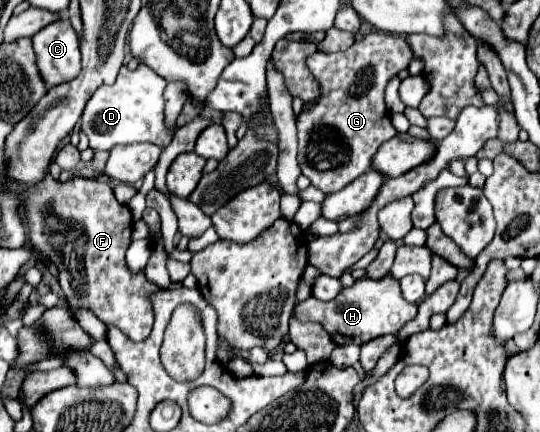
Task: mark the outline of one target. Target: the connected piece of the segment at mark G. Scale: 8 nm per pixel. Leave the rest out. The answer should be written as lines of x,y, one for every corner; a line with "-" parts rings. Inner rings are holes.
372,32
364,36
360,42
354,42
346,52
338,54
316,52
306,60
312,74
318,78
322,86
318,104
304,106
302,114
298,116
298,164
302,168
302,174
310,178
312,186
322,190
324,194
330,194
342,190
346,184
350,184
366,170
370,170
372,156
380,148
380,144
398,134
390,122
390,112
384,104
384,90
400,70
408,68
412,58
414,58
412,50
408,48
402,36

